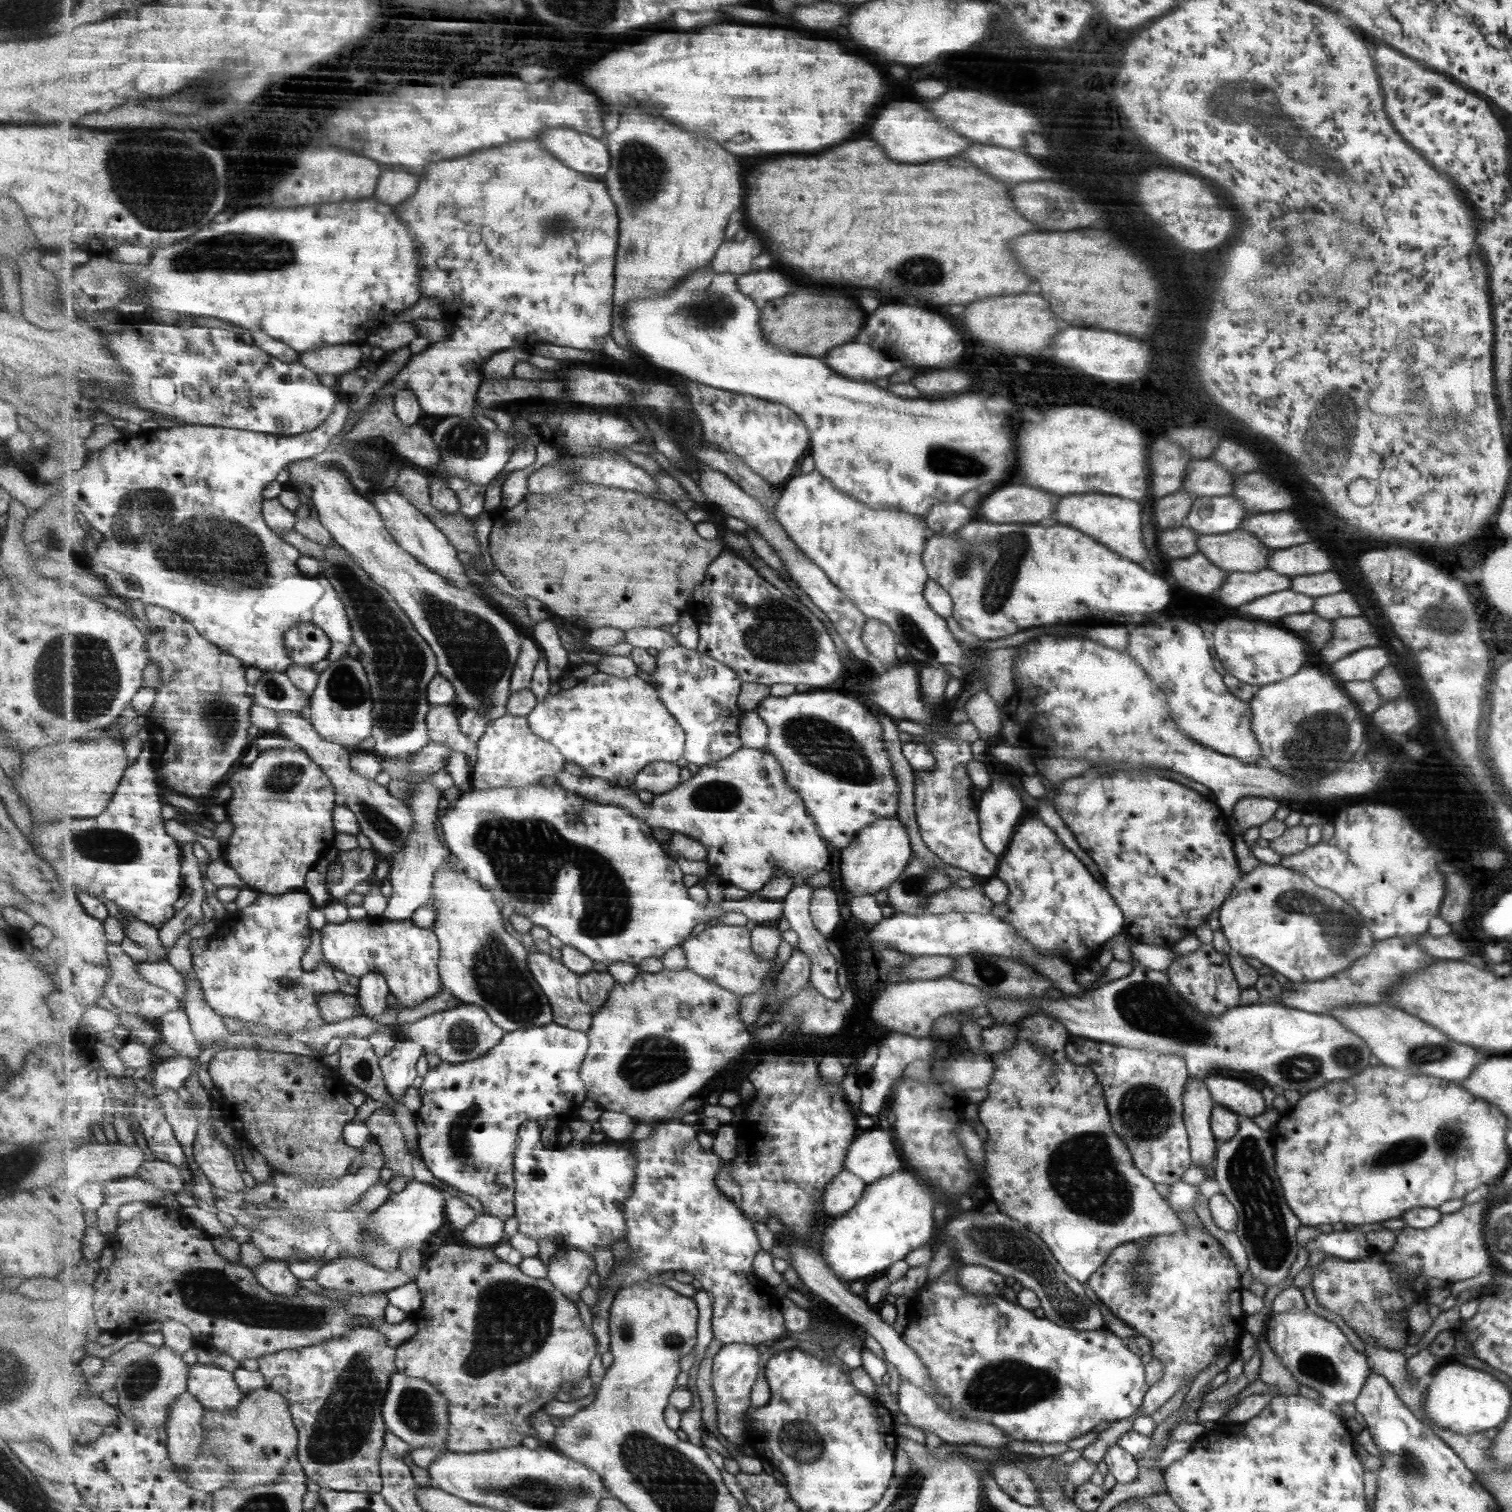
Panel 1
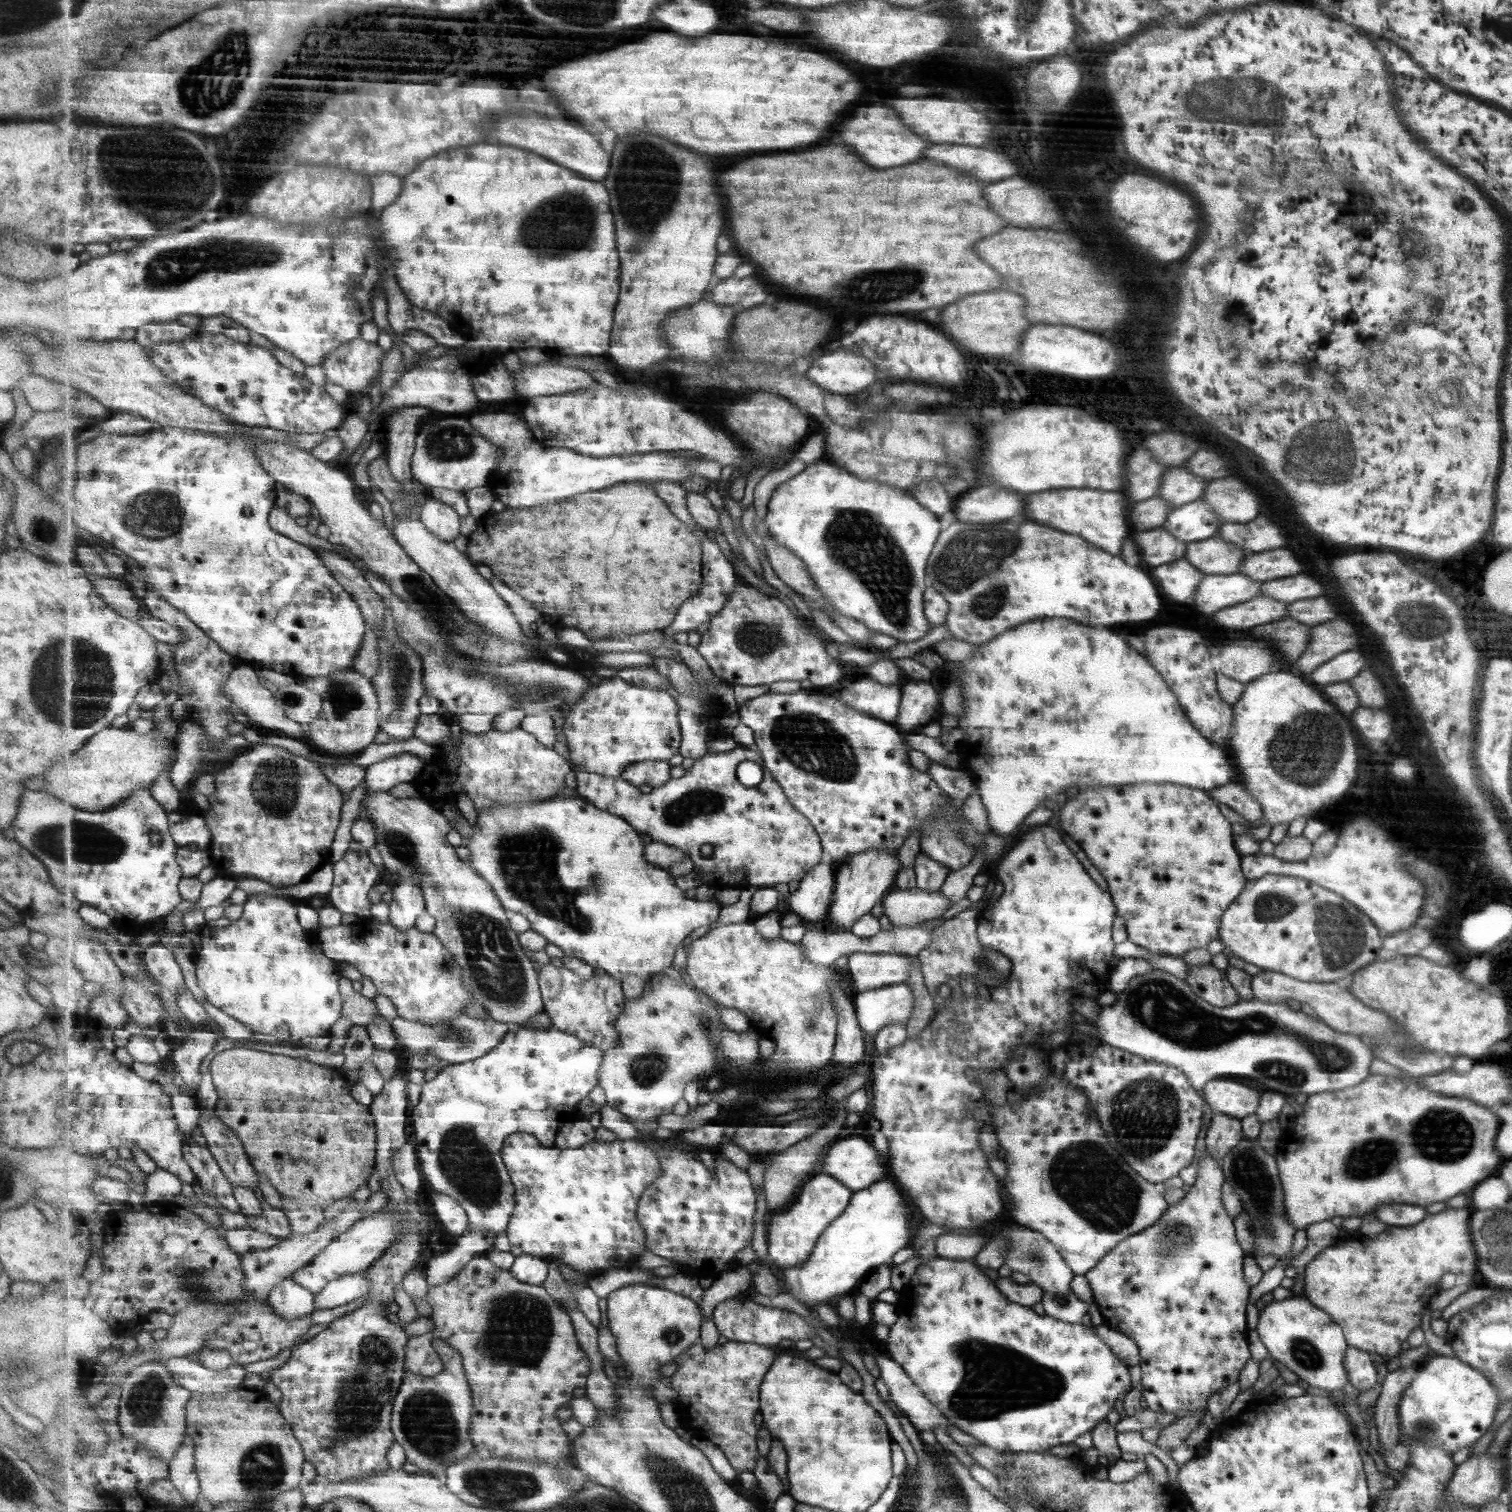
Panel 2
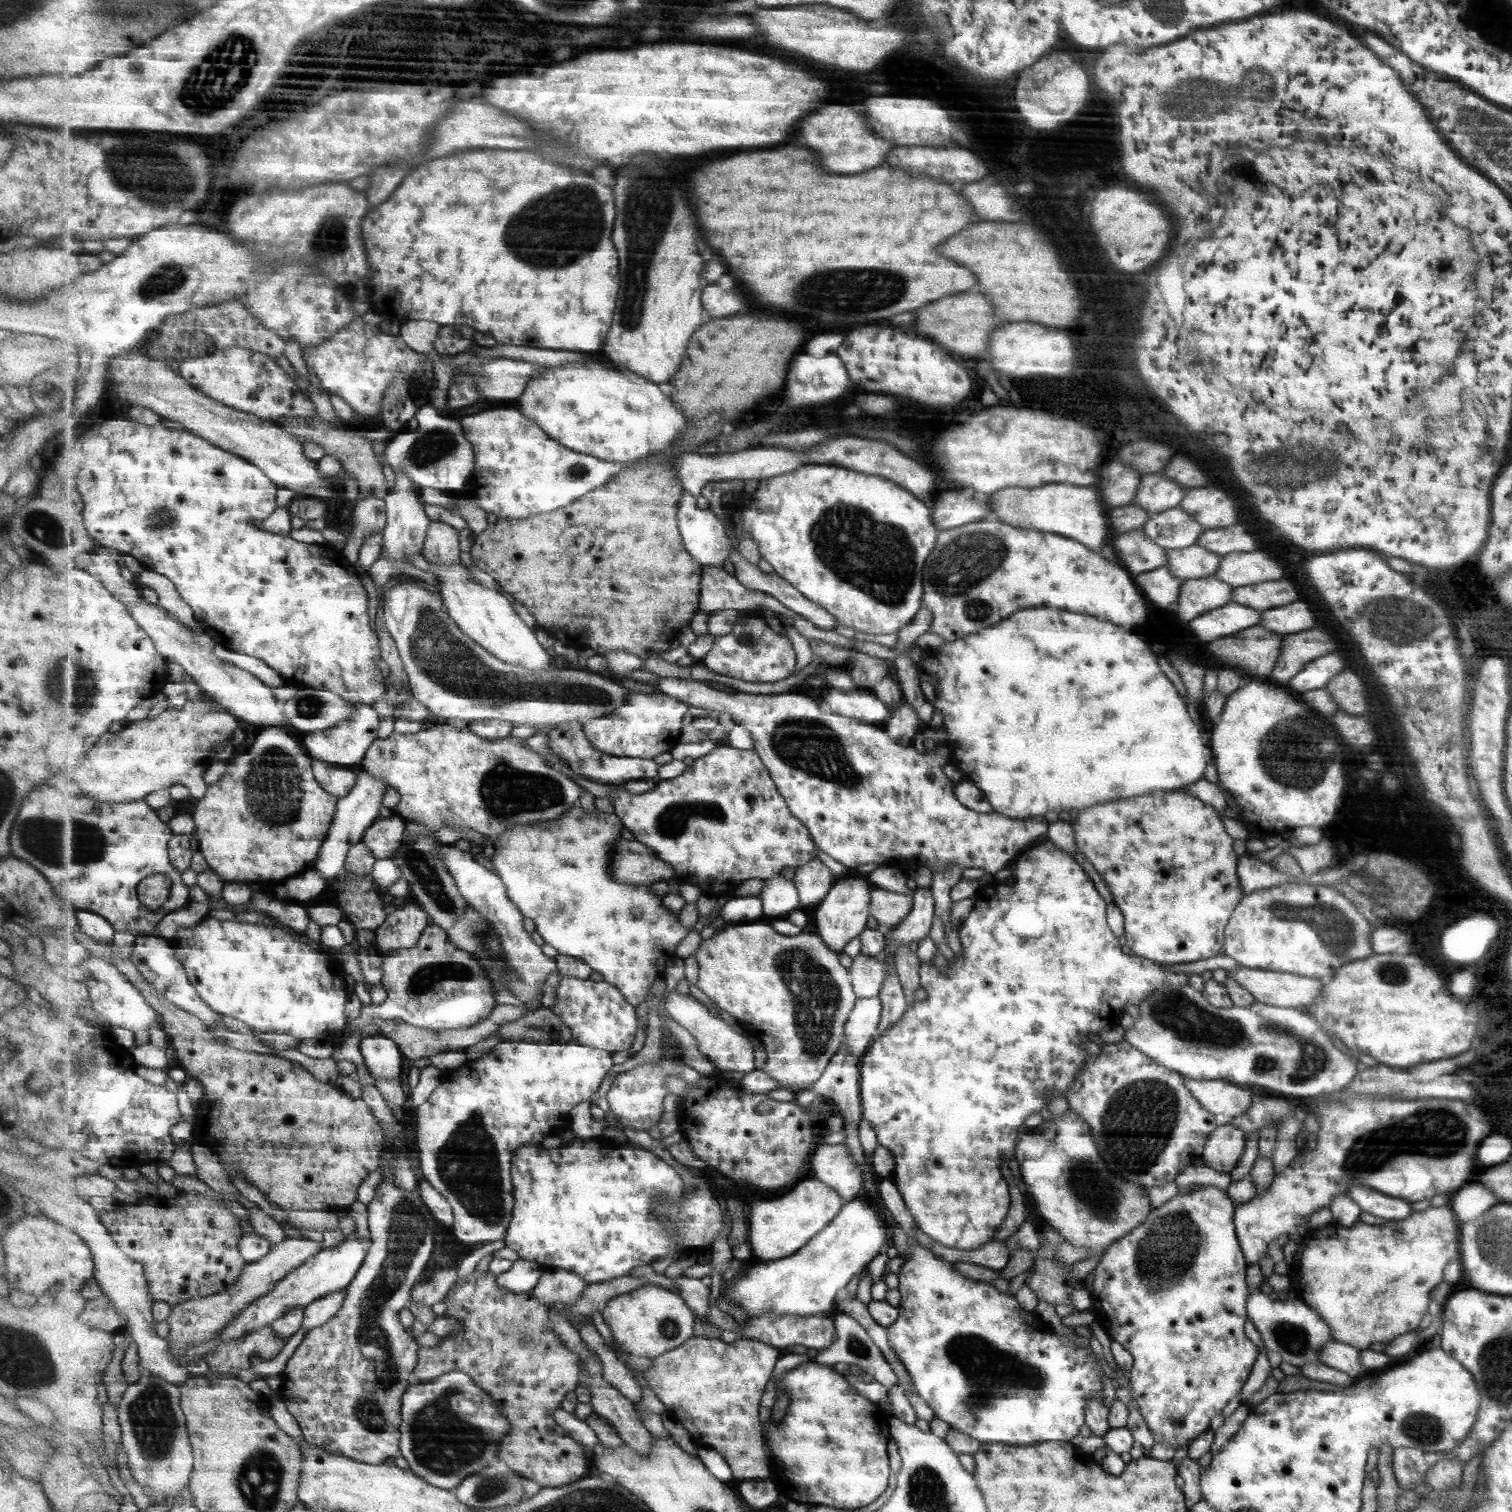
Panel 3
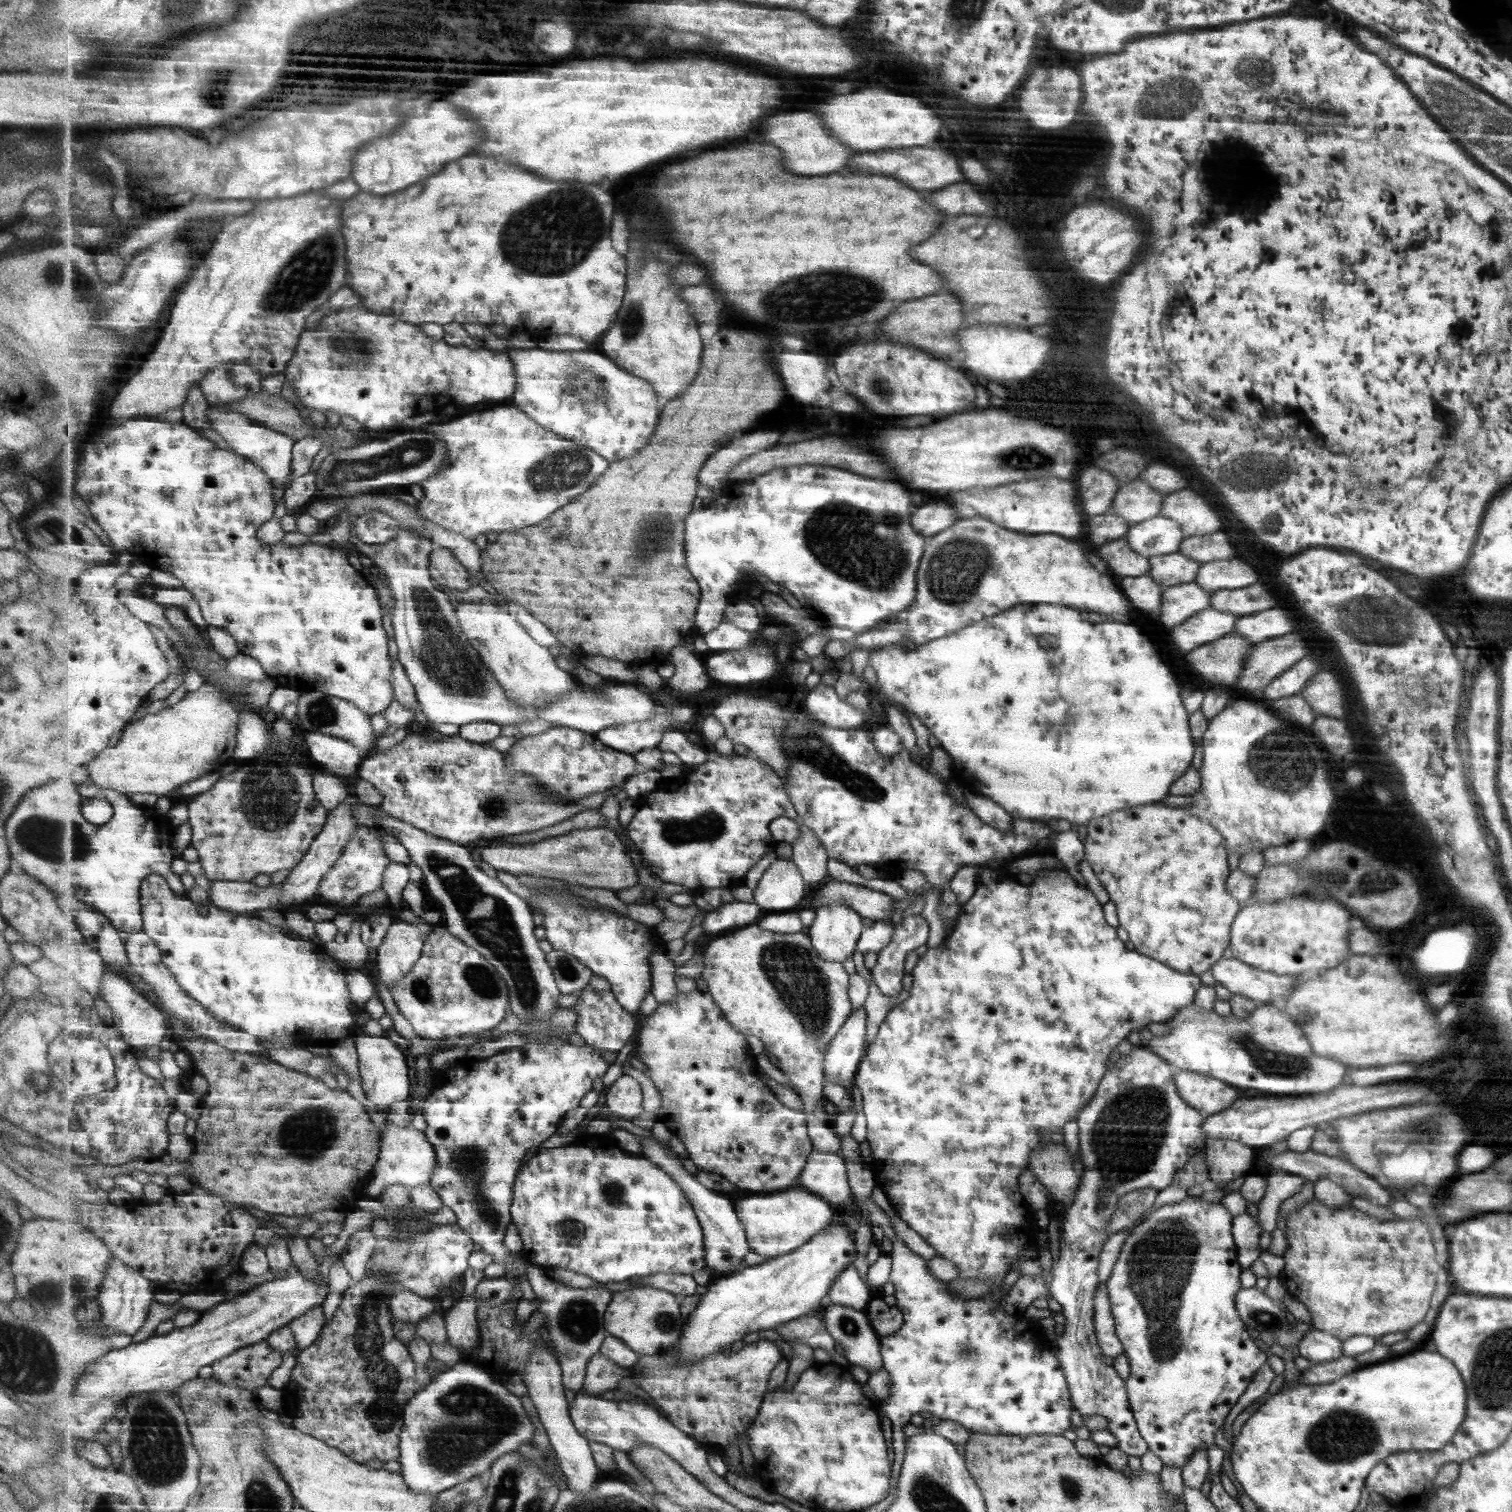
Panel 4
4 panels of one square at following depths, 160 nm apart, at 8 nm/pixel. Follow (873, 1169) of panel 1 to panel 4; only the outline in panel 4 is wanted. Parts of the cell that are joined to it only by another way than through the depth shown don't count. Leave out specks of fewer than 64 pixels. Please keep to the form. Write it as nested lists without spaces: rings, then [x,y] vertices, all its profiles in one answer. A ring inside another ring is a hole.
[[[813,1151],[796,1187],[821,1196],[836,1207],[841,1207],[843,1202],[854,1198],[848,1166],[839,1152]]]

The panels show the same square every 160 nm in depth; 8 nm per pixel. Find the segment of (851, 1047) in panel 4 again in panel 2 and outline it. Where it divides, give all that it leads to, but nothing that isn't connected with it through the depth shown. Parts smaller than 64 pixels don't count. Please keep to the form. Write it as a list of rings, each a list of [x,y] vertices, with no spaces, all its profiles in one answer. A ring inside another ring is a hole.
[[[903,983],[853,995],[859,1027],[874,1035],[889,1023],[906,1023],[912,1011],[912,994]]]

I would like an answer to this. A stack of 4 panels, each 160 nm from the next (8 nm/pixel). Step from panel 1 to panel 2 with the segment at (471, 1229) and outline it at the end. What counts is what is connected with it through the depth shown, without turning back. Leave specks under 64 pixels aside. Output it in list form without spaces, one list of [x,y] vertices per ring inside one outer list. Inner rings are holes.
[[[468,1230],[457,1238],[453,1249],[439,1255],[429,1256],[424,1264],[430,1286],[447,1284],[456,1274],[459,1274],[468,1262],[494,1248],[497,1234],[490,1230]]]

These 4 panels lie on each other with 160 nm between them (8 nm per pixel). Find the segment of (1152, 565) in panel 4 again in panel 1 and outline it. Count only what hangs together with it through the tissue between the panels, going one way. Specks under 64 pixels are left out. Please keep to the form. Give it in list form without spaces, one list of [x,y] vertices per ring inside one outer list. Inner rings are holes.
[[[1242,528],[1222,535],[1198,535],[1196,546],[1197,553],[1225,573],[1255,573],[1267,566],[1267,558],[1273,553]]]

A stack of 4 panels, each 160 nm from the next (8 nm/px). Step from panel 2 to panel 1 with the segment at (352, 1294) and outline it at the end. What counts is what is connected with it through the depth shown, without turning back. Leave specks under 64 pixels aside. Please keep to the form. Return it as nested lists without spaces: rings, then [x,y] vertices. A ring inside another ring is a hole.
[[[339,1258],[328,1262],[315,1280],[325,1290],[343,1290],[360,1294],[387,1292],[415,1281],[400,1268],[387,1272],[361,1258]]]

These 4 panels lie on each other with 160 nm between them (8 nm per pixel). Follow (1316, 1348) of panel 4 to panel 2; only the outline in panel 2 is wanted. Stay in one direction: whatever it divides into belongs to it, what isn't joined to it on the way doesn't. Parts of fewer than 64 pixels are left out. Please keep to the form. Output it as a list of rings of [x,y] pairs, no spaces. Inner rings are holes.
[[[1348,1346],[1343,1355],[1342,1365],[1346,1370],[1348,1382],[1359,1392],[1370,1389],[1377,1382],[1377,1373],[1371,1356],[1366,1352]]]

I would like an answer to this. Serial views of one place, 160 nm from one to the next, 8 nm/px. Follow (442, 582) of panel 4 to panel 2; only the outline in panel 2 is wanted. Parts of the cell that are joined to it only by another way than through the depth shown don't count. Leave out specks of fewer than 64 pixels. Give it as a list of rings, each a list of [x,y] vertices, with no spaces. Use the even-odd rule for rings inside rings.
[[[427,498],[420,511],[423,524],[441,540],[455,542],[461,534],[461,517],[459,513],[442,500]]]

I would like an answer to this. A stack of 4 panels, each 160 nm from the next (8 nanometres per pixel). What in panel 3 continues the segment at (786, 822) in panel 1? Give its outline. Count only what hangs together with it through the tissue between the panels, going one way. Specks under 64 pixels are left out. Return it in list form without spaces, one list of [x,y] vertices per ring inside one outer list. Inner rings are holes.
[[[721,743],[713,752],[710,752],[707,754],[707,756],[694,759],[694,761],[688,766],[687,772],[685,774],[682,774],[681,776],[678,776],[677,778],[672,778],[671,780],[662,780],[653,790],[650,790],[649,792],[646,792],[645,794],[634,794],[633,792],[627,792],[624,790],[624,788],[621,787],[621,785],[613,785],[613,784],[606,784],[611,785],[614,790],[612,790],[611,794],[608,794],[608,796],[605,796],[608,798],[614,808],[615,813],[617,813],[621,820],[623,821],[624,826],[629,830],[629,832],[634,836],[634,838],[638,841],[643,843],[645,846],[648,846],[653,851],[656,851],[658,855],[669,864],[672,864],[672,867],[675,869],[676,872],[676,879],[680,882],[688,882],[689,884],[695,884],[695,886],[699,886],[701,890],[703,890],[704,894],[706,895],[713,895],[713,896],[720,896],[723,894],[732,894],[732,892],[741,886],[745,880],[751,880],[751,878],[759,878],[763,881],[766,881],[767,879],[775,878],[776,876],[779,876],[787,866],[790,866],[796,870],[798,870],[799,867],[803,866],[804,864],[807,864],[810,862],[811,859],[814,859],[818,856],[818,845],[815,843],[815,838],[811,837],[810,828],[807,828],[806,824],[803,824],[803,821],[799,820],[798,817],[794,815],[792,810],[790,809],[790,805],[787,804],[786,797],[782,795],[781,792],[779,792],[778,785],[776,782],[772,779],[772,776],[770,775],[770,769],[768,766],[762,761],[762,757],[759,756],[759,753],[756,750],[739,750],[738,748],[733,748],[731,745],[727,743]]]

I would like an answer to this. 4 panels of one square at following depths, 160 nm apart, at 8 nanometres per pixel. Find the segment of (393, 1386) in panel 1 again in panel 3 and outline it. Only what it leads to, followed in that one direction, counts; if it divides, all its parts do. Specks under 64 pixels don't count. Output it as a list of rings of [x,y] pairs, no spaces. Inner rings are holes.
[[[459,1369],[431,1381],[415,1381],[405,1393],[402,1419],[400,1448],[408,1468],[435,1488],[452,1492],[472,1474],[500,1461],[502,1440],[512,1431],[496,1400]]]

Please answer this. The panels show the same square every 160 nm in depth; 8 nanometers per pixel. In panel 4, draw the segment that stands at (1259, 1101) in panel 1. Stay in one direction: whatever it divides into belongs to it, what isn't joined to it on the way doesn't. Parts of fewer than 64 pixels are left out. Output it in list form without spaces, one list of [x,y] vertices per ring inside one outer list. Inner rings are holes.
[[[1173,1068],[1174,1084],[1178,1095],[1191,1108],[1204,1115],[1214,1115],[1235,1103],[1237,1092],[1221,1080],[1198,1072]]]

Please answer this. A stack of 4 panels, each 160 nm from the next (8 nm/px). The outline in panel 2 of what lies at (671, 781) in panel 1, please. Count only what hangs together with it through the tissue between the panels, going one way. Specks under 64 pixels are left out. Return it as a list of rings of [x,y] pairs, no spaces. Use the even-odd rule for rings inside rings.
[[[641,761],[627,767],[622,772],[622,777],[636,787],[648,784],[653,788],[659,788],[672,779],[672,768],[668,761]]]

